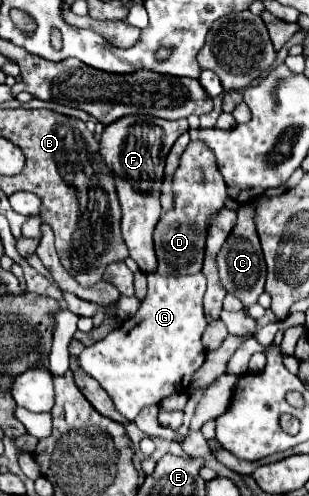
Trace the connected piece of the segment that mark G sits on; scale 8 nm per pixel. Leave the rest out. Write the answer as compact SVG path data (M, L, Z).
M149 273L147 283L149 291L145 301L141 303L139 311L123 323L127 325L127 333L121 329L111 331L103 341L86 347L78 358L80 368L98 381L109 393L117 411L121 411L129 419L135 419L143 407L157 405L161 399L187 389L191 375L199 369L199 365L203 365L206 357L205 347L201 345L201 337L207 327L203 310L205 275L197 273L185 277L163 277L159 273Z

